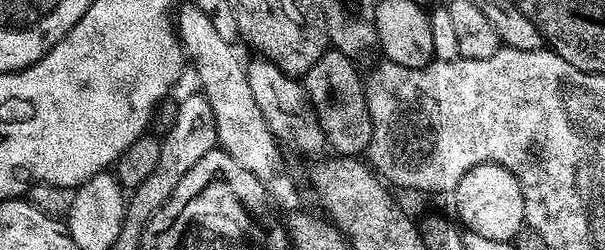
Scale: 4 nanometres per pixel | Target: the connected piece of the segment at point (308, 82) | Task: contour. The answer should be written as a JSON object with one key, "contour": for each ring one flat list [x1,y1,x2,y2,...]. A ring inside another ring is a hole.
{"contour":[[328,48,306,75,301,85,307,91,307,100,323,133,326,145,332,146,339,156,359,156,364,153,371,139,371,117,364,96,364,81,355,71,350,57,340,50]]}

